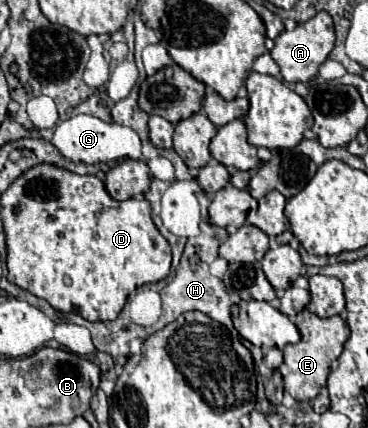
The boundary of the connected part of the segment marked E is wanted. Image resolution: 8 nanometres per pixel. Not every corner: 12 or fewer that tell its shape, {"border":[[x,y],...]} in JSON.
{"border":[[296,315],[302,339],[284,347],[278,371],[294,399],[326,385],[348,341],[338,315]]}

